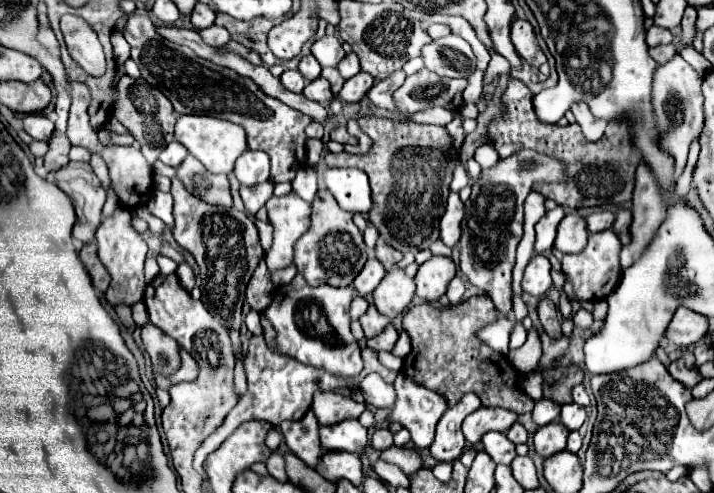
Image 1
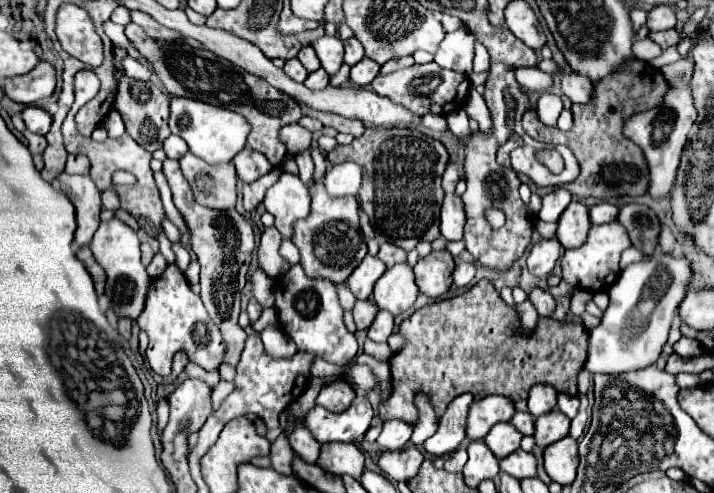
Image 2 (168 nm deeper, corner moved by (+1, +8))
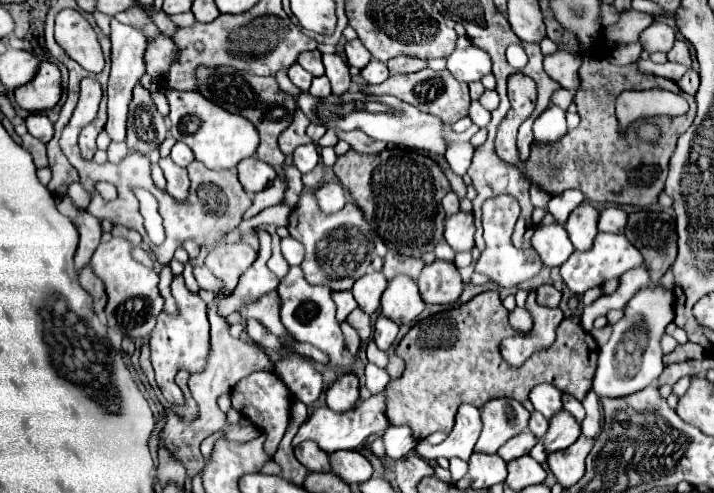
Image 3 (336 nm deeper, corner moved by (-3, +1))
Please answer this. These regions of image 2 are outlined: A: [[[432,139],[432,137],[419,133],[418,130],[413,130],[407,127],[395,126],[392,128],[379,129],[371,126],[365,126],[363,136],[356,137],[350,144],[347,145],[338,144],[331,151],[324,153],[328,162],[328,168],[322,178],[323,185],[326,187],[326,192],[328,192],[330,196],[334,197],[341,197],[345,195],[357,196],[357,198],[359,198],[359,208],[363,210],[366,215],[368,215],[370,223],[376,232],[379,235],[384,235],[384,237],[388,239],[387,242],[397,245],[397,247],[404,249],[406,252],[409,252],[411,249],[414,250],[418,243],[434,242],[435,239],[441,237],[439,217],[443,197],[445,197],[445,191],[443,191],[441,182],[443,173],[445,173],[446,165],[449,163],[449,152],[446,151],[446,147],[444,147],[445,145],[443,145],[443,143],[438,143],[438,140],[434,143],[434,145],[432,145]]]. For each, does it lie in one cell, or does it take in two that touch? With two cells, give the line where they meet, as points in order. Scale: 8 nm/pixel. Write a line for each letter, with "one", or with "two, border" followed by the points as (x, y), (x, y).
A: two, border (328, 165), (352, 160), (362, 169), (361, 184), (357, 196)

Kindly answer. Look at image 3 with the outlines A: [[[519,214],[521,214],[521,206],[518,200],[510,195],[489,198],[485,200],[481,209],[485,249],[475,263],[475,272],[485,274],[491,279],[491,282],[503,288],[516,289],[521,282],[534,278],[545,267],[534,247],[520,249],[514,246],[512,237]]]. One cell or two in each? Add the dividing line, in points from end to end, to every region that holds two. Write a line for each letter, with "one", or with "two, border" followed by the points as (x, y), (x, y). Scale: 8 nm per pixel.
A: one

